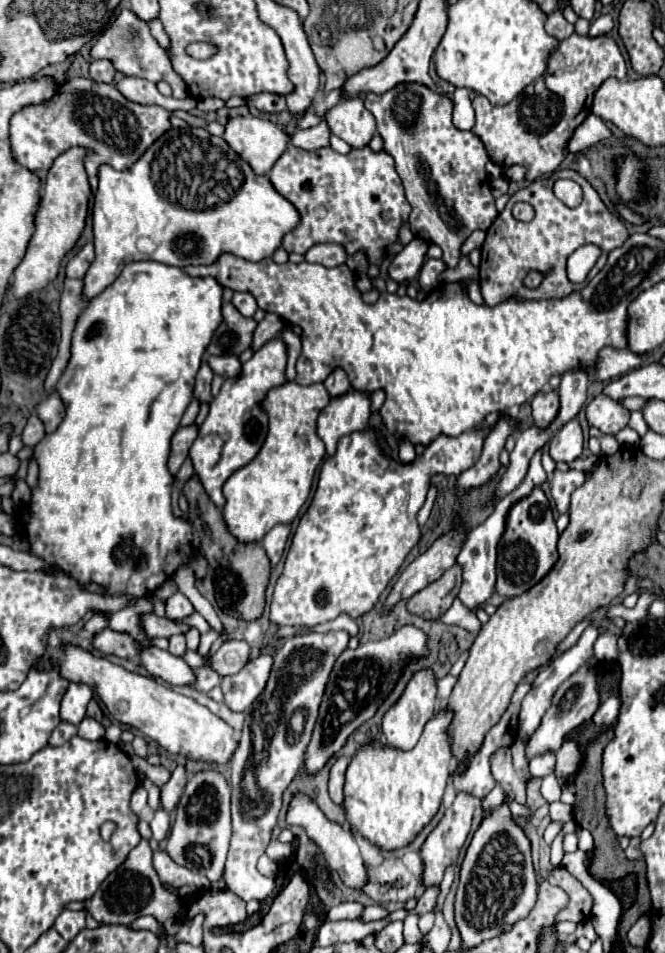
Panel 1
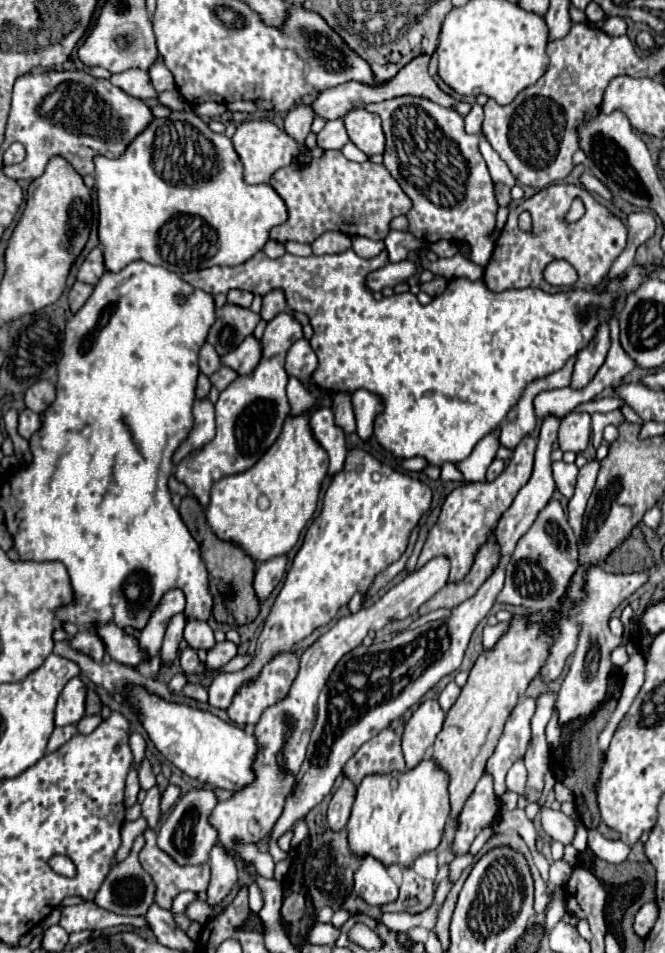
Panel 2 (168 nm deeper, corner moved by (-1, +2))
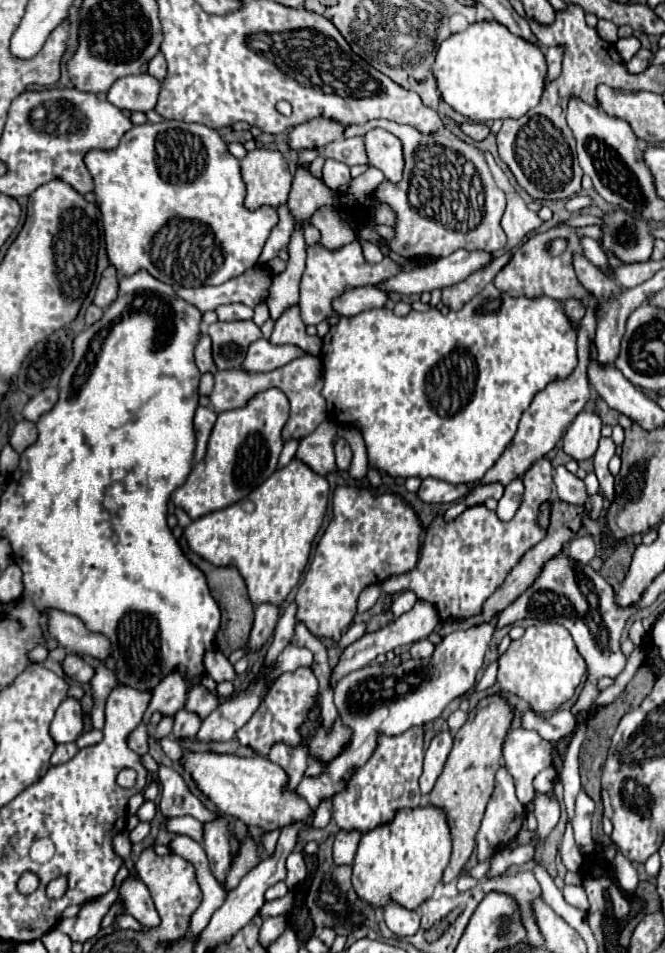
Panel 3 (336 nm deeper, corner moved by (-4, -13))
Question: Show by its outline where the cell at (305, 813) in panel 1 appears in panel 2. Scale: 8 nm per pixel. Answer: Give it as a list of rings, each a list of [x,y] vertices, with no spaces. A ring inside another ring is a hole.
[[[358,856],[354,870],[354,892],[372,906],[382,906],[398,896],[396,882],[386,874],[384,864],[372,856]]]

